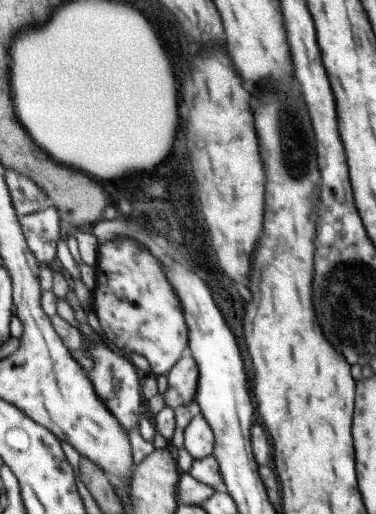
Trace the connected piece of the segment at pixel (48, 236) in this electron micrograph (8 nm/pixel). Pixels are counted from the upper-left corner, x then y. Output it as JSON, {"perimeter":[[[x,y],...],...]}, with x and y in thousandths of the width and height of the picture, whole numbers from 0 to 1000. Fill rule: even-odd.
{"perimeter":[[[146,403],[90,411],[51,424],[72,481],[104,516],[146,504],[146,477],[160,461],[160,414]]]}

